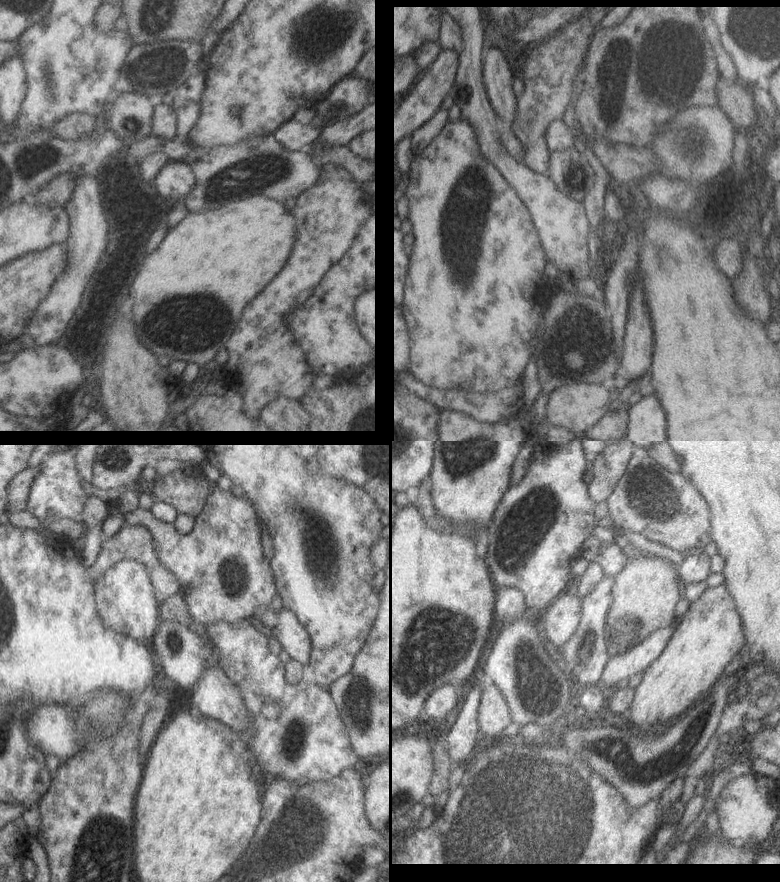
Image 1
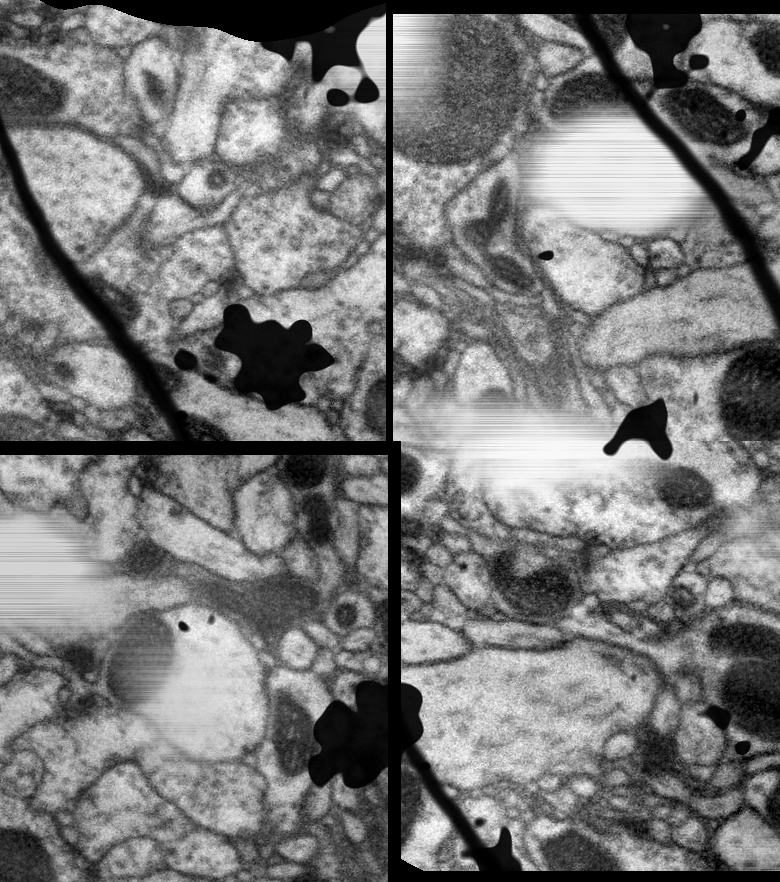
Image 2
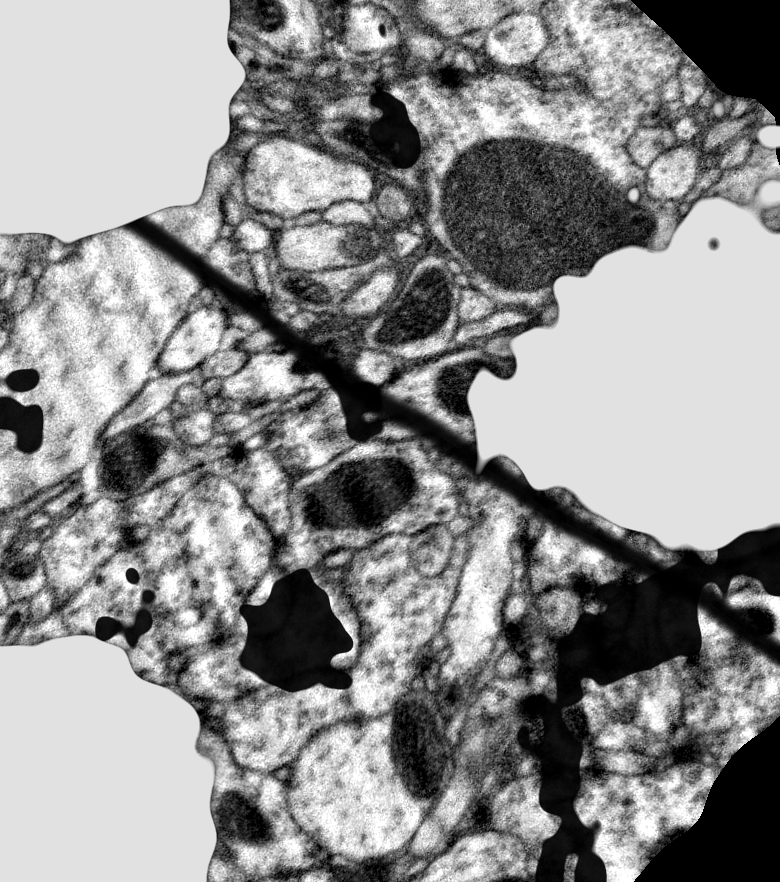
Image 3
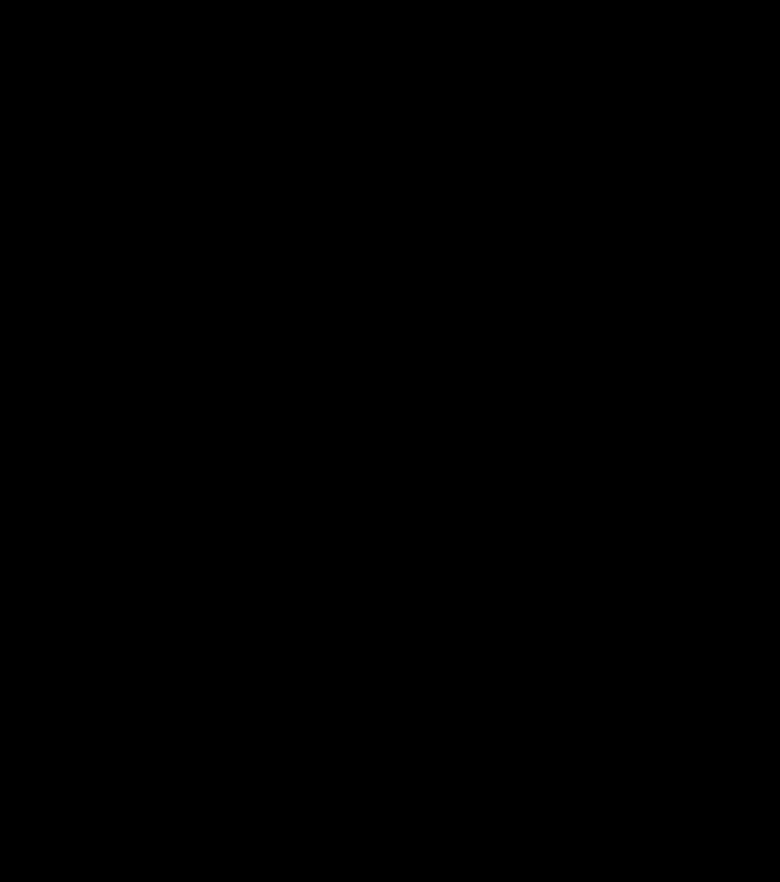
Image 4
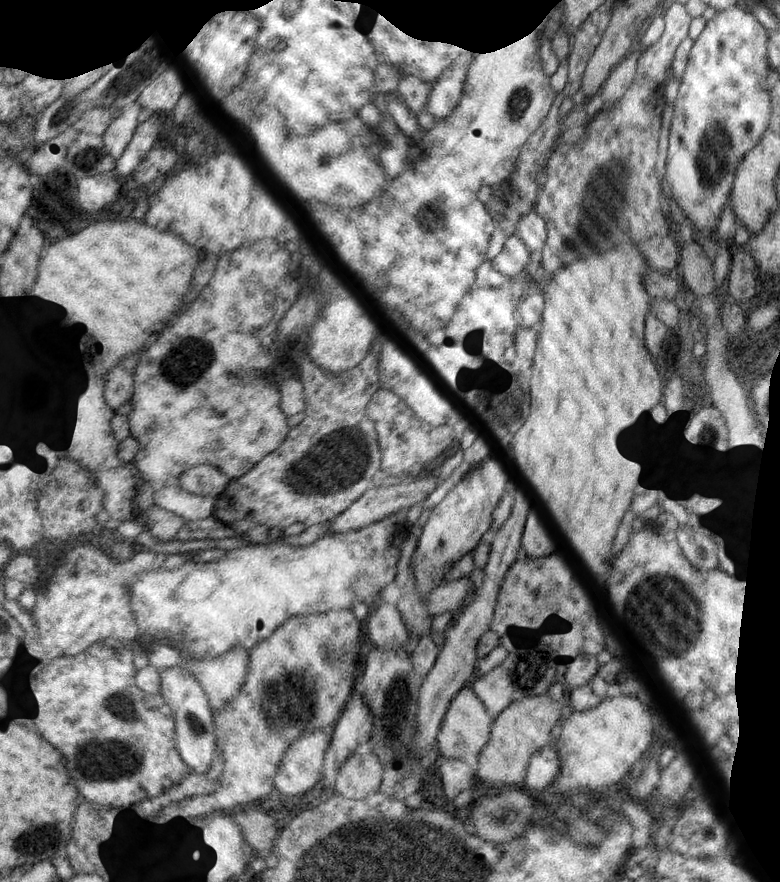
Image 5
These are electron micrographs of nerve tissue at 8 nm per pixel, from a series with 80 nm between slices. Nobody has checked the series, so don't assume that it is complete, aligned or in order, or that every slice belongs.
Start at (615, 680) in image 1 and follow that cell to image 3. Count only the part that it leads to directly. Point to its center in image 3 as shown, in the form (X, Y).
(343, 212)

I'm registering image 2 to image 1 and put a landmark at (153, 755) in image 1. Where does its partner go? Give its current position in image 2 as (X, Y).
(119, 155)

